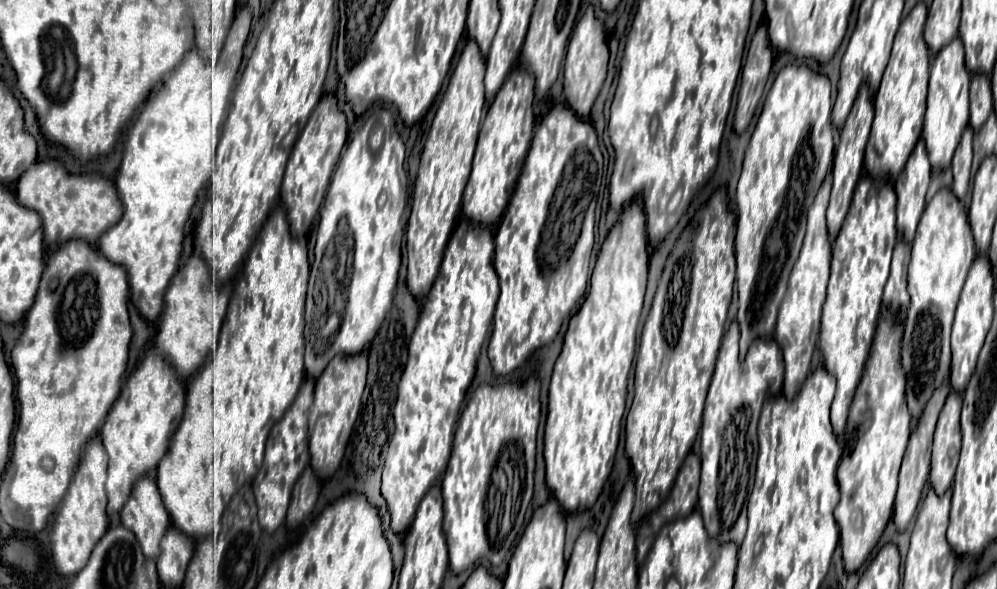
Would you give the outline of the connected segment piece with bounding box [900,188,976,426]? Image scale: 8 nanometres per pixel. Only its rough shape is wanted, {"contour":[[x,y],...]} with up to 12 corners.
{"contour":[[952,190],[912,244],[902,368],[912,426],[950,376],[976,248]]}

